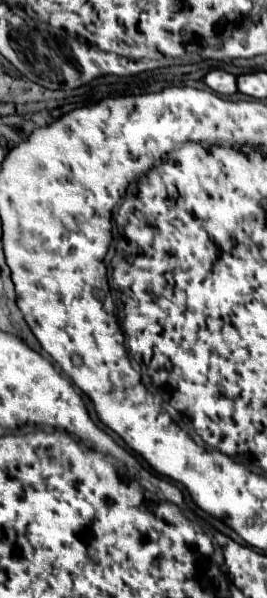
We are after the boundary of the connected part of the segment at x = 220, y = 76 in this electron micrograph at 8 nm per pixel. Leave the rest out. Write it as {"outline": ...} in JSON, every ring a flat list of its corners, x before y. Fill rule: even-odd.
{"outline":[[212,69,210,73,204,75,202,81,204,81,212,91,222,93,222,95,232,95,232,93,238,91,238,89,236,89,236,77,230,75,230,73,226,73,226,71,222,71,222,69]]}

